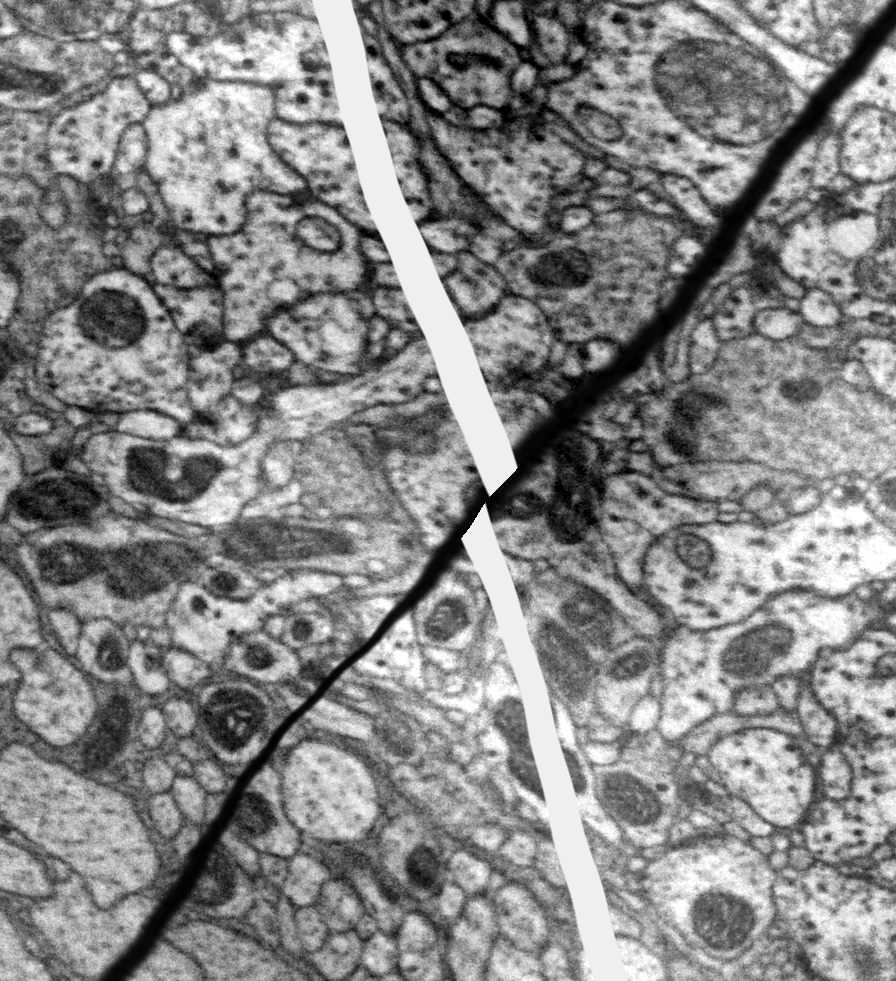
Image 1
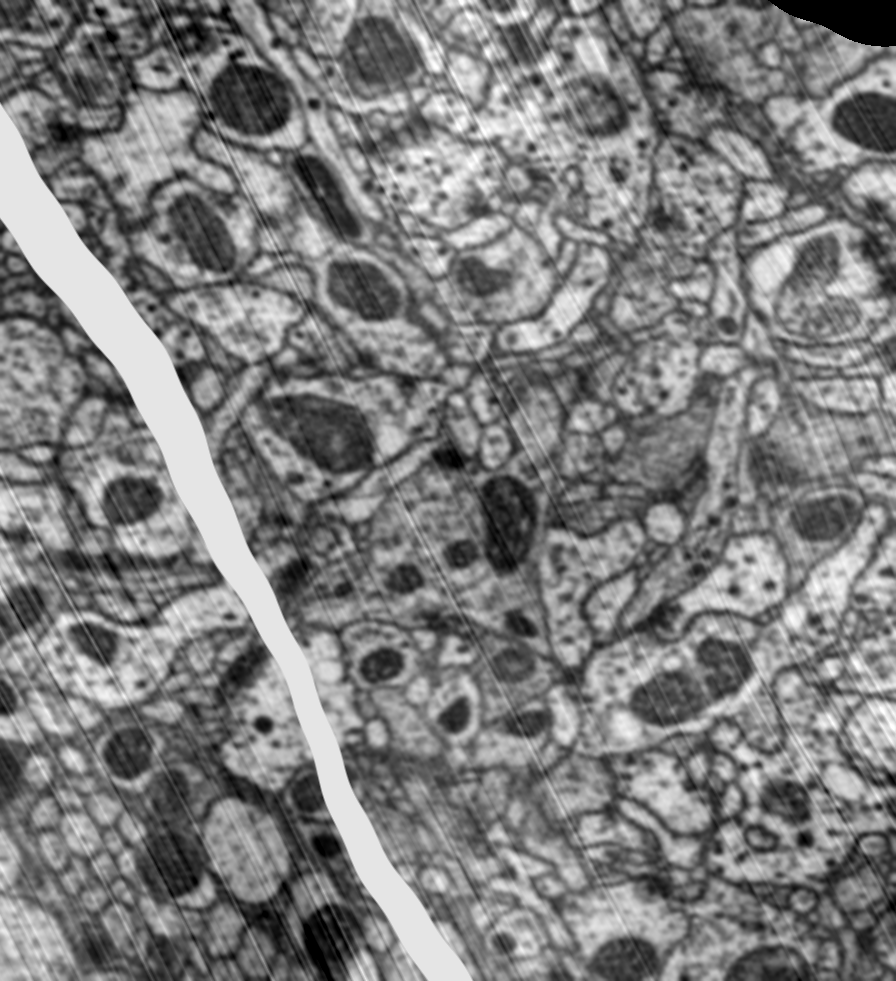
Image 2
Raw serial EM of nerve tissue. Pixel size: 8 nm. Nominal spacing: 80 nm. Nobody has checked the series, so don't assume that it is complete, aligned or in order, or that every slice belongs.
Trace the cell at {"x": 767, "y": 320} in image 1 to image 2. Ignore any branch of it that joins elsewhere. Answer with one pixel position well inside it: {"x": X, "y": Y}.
{"x": 722, "y": 361}

